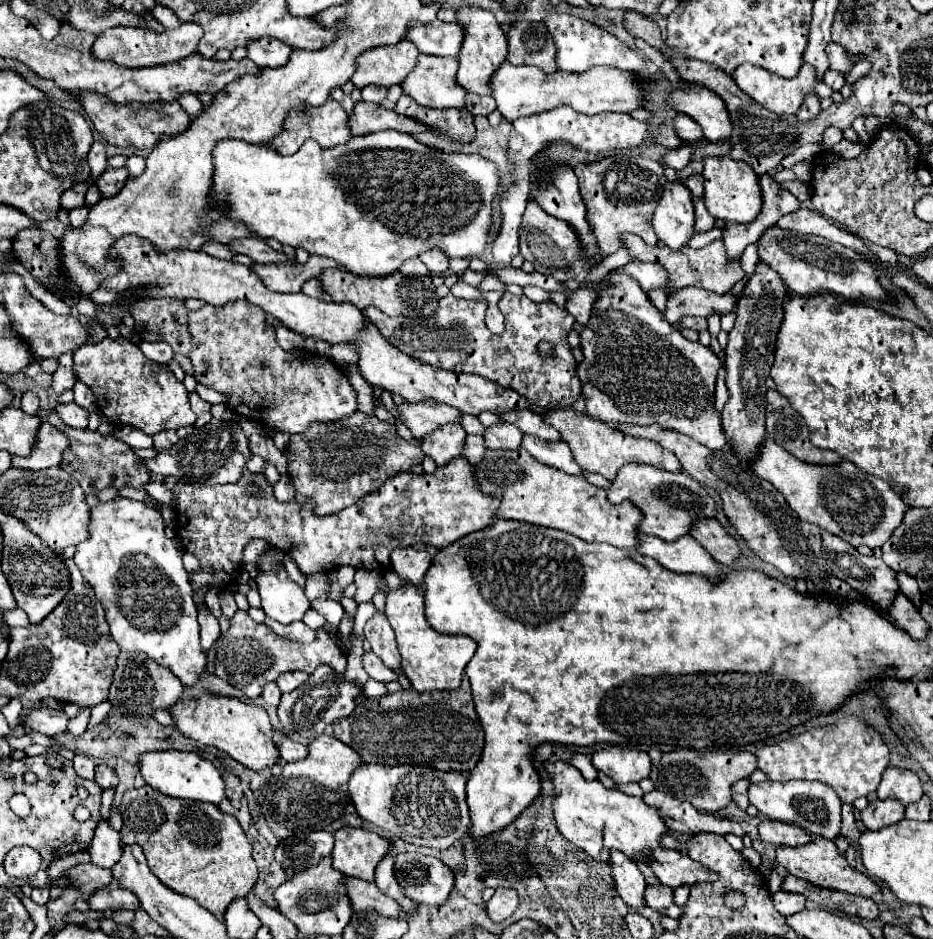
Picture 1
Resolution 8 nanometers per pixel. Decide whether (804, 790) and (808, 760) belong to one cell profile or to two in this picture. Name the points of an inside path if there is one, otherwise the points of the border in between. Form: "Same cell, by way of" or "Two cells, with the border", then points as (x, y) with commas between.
Two cells, with the border (768, 781), (783, 784), (793, 780), (820, 781), (821, 784), (834, 789), (843, 804)

